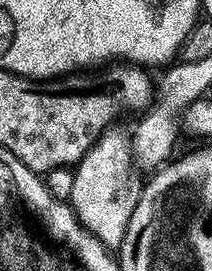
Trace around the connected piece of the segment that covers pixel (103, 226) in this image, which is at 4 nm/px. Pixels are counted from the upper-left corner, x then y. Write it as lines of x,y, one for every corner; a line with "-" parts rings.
117,129
104,132
74,167
72,193
68,200
82,227
111,250
122,244
145,183
134,163
132,137

